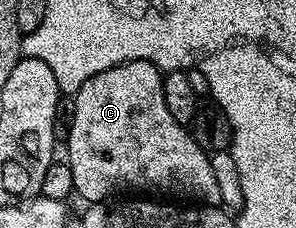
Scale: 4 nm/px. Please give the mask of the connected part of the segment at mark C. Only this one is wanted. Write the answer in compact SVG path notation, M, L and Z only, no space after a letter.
M128 61L107 71L99 71L99 75L89 77L87 83L79 87L74 96L75 117L70 125L67 149L73 189L85 203L100 203L114 195L124 194L121 193L124 189L133 188L142 189L145 195L160 195L165 199L196 203L201 207L221 205L219 182L215 180L215 171L211 171L210 154L199 147L192 132L180 125L175 115L171 115L163 99L162 76L162 70L150 61Z

